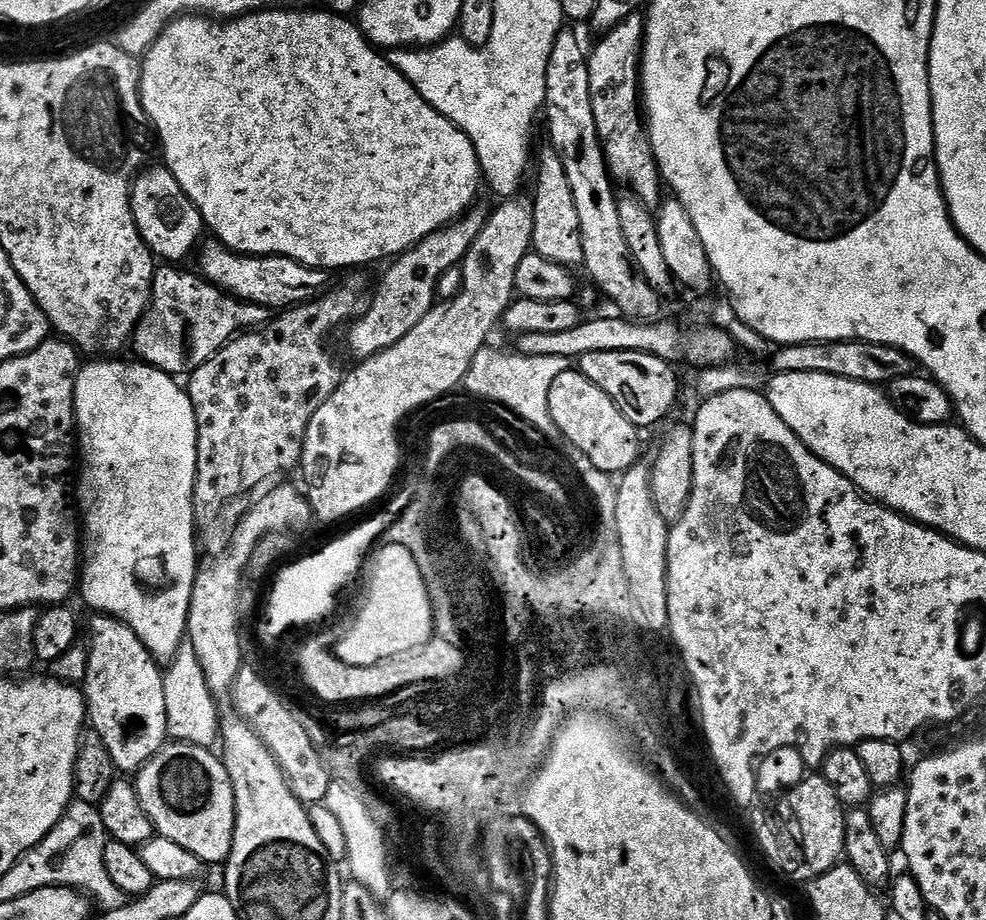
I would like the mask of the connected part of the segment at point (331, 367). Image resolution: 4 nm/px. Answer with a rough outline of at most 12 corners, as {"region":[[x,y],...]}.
{"region":[[336,288],[232,337],[186,380],[197,533],[301,467],[342,371]]}

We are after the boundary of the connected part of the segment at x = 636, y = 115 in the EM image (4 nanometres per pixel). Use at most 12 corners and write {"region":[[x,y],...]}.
{"region":[[643,15],[586,63],[608,171],[646,205],[662,177],[642,115]]}

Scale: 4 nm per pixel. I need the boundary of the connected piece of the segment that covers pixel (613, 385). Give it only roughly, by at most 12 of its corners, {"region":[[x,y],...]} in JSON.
{"region":[[637,352],[579,357],[578,370],[652,428],[676,404],[669,361]]}

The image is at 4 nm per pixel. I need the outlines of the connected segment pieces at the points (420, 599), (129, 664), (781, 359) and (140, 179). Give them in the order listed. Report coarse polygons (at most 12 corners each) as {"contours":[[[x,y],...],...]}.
{"contours":[[[407,543],[375,553],[350,666],[421,648],[434,604]],[[113,616],[88,624],[90,728],[121,773],[169,743],[164,672]],[[865,340],[790,344],[776,372],[893,384],[917,371],[897,348]],[[166,166],[132,182],[134,222],[160,262],[201,247],[202,214]]]}

